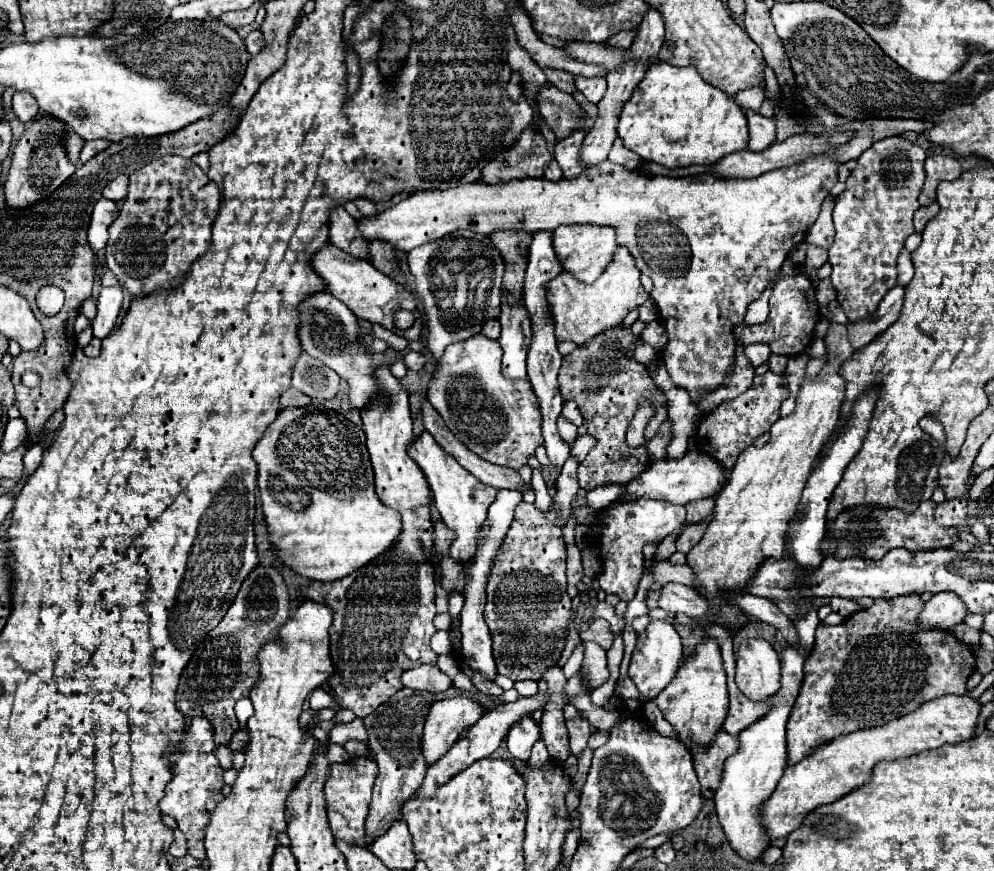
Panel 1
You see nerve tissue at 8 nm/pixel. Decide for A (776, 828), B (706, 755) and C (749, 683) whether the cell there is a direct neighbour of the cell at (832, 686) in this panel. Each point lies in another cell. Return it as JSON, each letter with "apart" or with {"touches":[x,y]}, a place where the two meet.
{"A":{"touches":[877,725]},"B":"apart","C":"apart"}

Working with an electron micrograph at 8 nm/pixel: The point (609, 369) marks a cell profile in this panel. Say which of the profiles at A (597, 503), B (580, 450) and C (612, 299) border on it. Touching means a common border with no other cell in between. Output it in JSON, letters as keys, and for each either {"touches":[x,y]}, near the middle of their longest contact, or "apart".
{"A":{"touches":[605,484]},"B":{"touches":[590,448]},"C":{"touches":[599,334]}}

